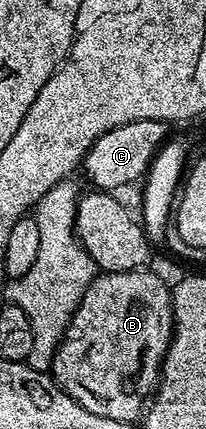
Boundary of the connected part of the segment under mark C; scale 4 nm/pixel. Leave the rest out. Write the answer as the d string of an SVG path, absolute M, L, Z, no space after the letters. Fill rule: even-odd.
M140 121L119 125L117 129L106 131L106 135L99 137L90 147L90 151L84 156L82 162L83 172L88 172L88 177L93 181L95 188L100 191L120 191L123 185L128 185L131 181L138 182L148 172L149 165L157 152L164 145L166 138L169 136L169 126L163 121Z

